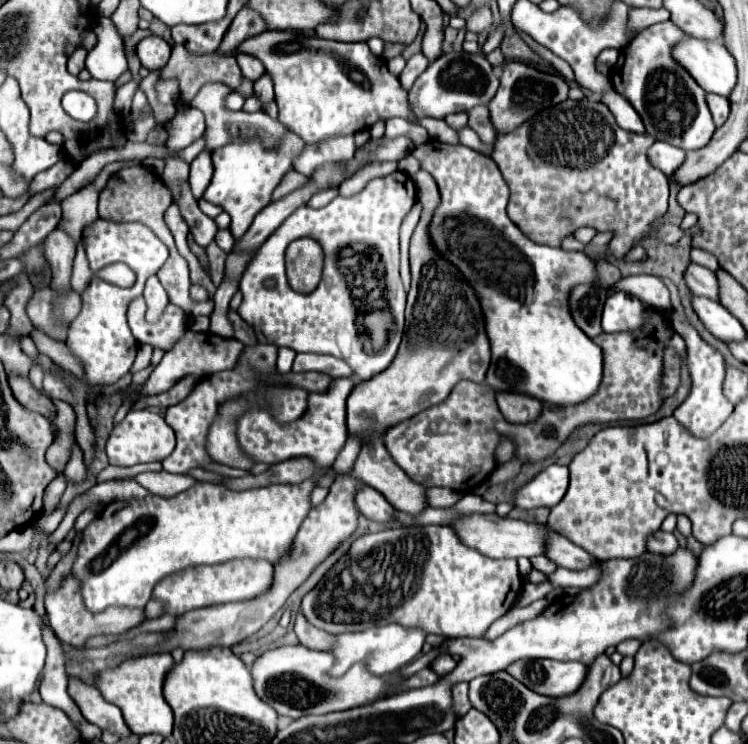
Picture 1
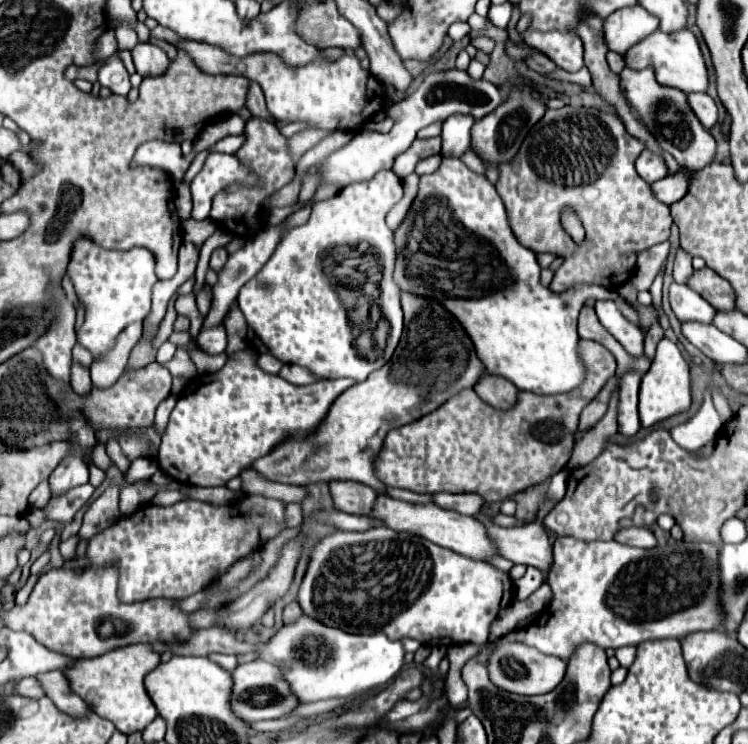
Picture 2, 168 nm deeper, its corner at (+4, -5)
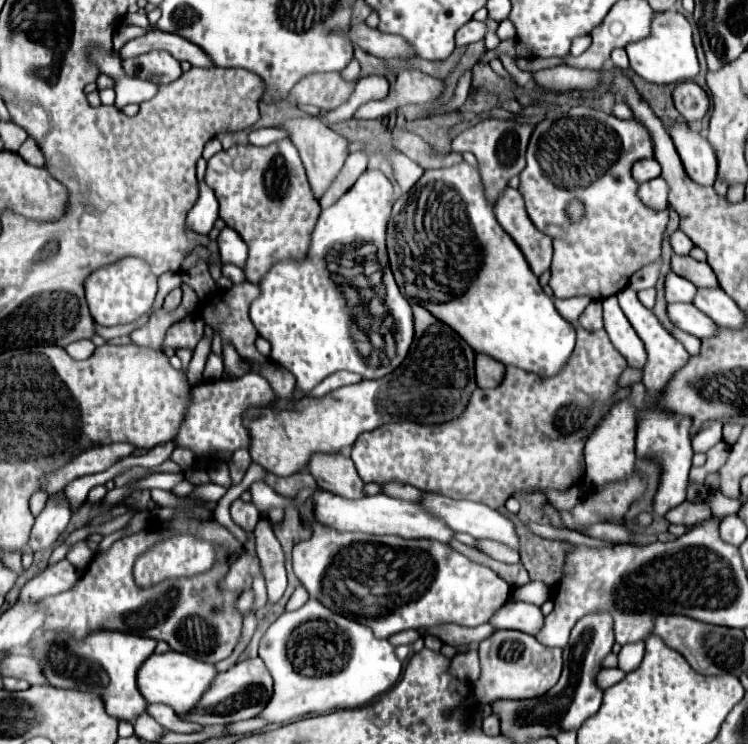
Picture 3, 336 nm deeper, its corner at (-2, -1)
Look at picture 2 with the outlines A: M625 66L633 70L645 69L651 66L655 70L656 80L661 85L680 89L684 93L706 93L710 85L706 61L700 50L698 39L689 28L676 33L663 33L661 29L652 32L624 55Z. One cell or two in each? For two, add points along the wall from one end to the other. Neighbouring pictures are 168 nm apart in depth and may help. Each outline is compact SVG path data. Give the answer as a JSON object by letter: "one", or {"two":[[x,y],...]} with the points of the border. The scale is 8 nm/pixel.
{"A":"one"}

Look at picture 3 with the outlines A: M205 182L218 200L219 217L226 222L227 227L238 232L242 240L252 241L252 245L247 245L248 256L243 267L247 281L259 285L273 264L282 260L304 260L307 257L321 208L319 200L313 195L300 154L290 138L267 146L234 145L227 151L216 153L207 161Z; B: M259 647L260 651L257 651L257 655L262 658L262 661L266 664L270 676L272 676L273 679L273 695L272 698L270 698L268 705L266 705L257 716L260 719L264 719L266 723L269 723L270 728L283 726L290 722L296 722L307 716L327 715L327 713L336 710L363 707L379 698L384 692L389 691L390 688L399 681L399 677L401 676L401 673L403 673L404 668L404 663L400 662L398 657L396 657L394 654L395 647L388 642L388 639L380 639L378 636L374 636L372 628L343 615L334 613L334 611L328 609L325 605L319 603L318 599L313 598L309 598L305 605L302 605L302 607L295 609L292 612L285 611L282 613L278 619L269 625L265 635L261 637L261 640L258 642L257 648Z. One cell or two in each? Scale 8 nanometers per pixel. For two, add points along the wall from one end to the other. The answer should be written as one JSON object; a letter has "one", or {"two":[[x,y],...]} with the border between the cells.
{"A":"one","B":"one"}

